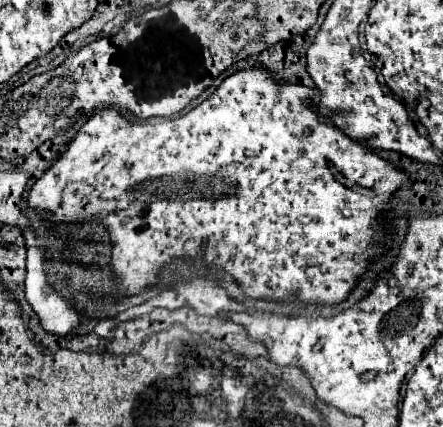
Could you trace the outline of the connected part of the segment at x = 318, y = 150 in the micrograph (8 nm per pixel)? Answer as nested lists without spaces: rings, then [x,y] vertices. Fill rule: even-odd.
[[[260,69],[238,71],[222,81],[222,85],[198,107],[184,115],[180,112],[170,117],[150,117],[136,122],[126,121],[117,107],[106,107],[94,113],[76,133],[76,137],[68,143],[66,153],[32,185],[28,195],[28,205],[54,213],[54,221],[82,221],[90,217],[98,217],[112,241],[112,271],[120,277],[120,293],[134,295],[148,285],[158,281],[158,269],[172,257],[190,255],[190,251],[204,251],[206,263],[211,267],[222,267],[228,271],[246,291],[248,297],[268,297],[284,301],[288,295],[296,295],[304,303],[340,303],[348,291],[356,285],[356,279],[366,271],[368,261],[374,255],[380,255],[386,243],[386,233],[378,225],[380,211],[386,209],[388,197],[408,179],[402,171],[394,169],[388,161],[374,155],[366,145],[360,145],[346,137],[338,127],[330,123],[330,119],[322,113],[316,115],[308,109],[312,91],[304,85],[276,85],[272,77]],[[222,187],[230,187],[230,193],[222,193]]]

